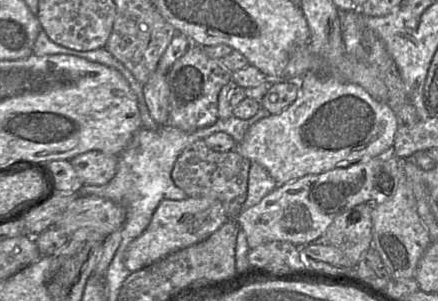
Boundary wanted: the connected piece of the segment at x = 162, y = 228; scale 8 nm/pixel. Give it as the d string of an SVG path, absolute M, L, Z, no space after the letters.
M187 197L183 200L162 200L148 227L129 244L125 266L130 272L139 271L175 251L206 240L227 221L222 204L214 199Z

